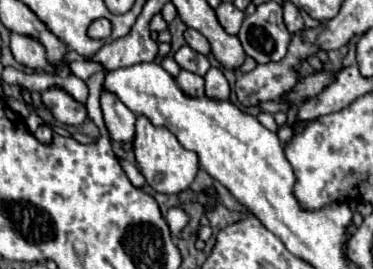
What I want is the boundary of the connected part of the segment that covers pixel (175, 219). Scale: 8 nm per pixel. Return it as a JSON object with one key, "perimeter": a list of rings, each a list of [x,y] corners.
{"perimeter":[[[174,207],[174,209],[170,209],[170,211],[168,211],[166,221],[168,221],[168,225],[170,225],[172,235],[180,235],[180,231],[184,229],[184,225],[188,223],[188,215],[186,215],[182,209]]]}

